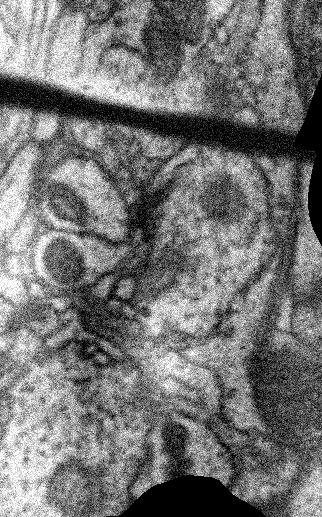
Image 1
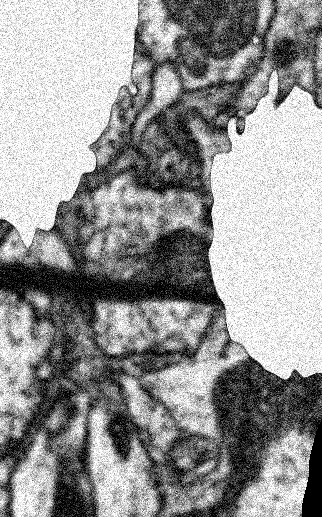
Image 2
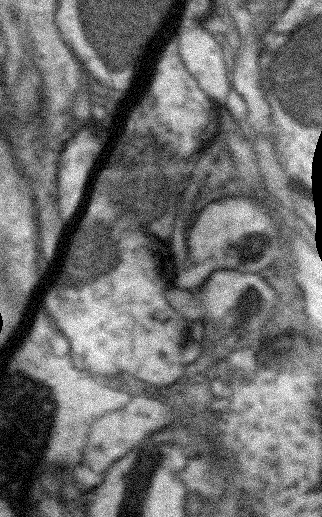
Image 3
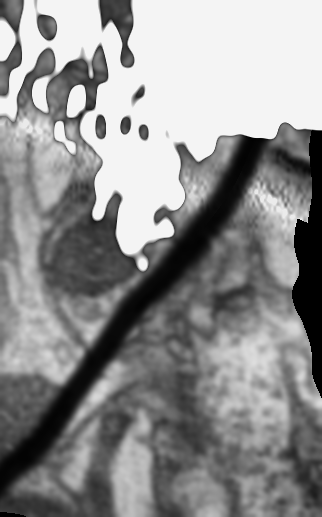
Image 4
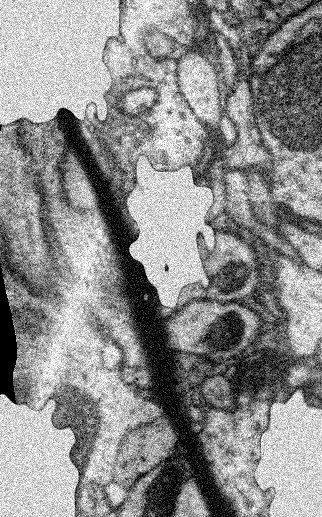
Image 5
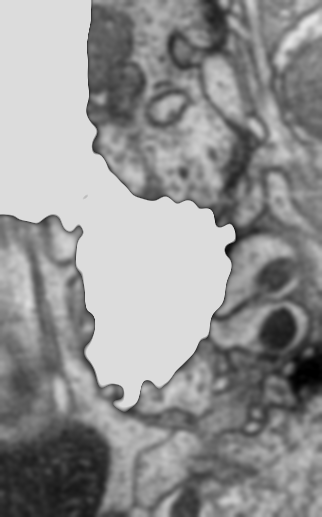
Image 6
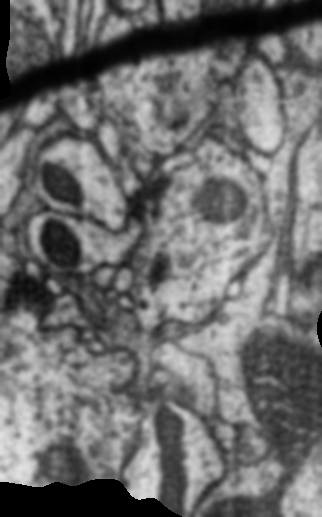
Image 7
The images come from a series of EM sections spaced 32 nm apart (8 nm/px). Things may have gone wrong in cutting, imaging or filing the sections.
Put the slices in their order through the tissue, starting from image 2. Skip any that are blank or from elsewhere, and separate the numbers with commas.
2, 4, 3, 5, 6, 7, 1

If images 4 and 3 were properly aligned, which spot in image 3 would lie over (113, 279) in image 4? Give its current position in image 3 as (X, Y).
(98, 274)

